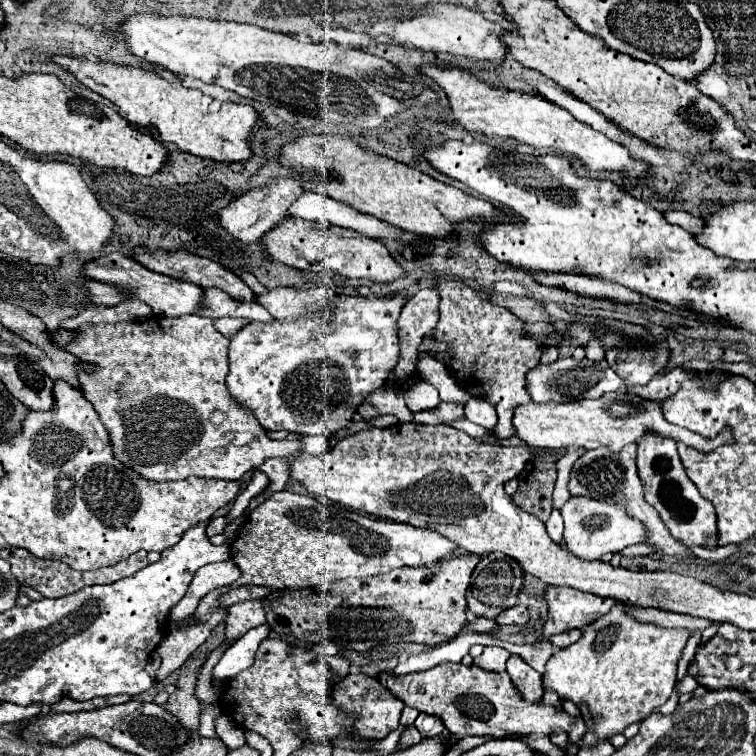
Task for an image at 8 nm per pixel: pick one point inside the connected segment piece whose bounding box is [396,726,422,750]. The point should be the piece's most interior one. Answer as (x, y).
(410, 736)

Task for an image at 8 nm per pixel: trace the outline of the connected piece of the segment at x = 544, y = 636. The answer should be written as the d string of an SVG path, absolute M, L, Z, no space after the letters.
M548 586L546 598L548 598L548 618L536 642L548 642L550 636L554 634L588 626L600 616L608 614L610 608L616 604L616 600L612 598L602 598L568 586Z

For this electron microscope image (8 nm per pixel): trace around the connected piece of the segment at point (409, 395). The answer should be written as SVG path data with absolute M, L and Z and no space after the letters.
M420 378L410 380L404 386L404 400L406 400L406 406L412 412L420 412L420 410L426 410L426 408L436 408L440 404L438 390L430 382L424 382Z

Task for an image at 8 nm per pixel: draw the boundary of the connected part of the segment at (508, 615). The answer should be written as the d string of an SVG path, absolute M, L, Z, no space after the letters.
M520 604L506 608L496 616L496 622L498 624L526 624L528 622L528 610L526 610L526 606L520 606Z

